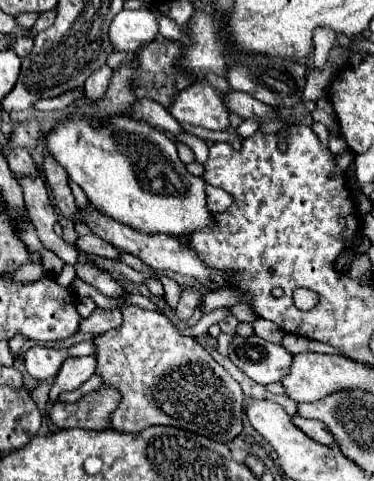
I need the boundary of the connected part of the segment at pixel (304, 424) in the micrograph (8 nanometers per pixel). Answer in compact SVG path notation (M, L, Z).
M292 416L292 422L306 434L306 436L310 436L314 442L320 442L320 444L324 444L324 446L330 446L330 448L334 448L334 446L338 446L336 444L336 438L332 436L332 432L320 422L320 420L306 420L306 418L300 418L300 416Z

